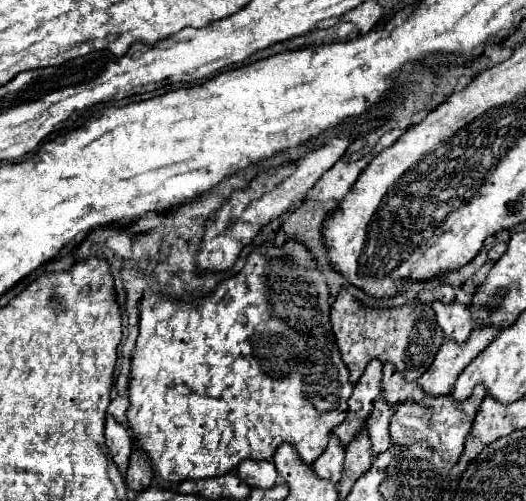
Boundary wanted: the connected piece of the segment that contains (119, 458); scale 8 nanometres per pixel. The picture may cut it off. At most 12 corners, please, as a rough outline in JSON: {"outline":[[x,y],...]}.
{"outline":[[106,419],[106,447],[124,475],[132,439],[126,425]]}

